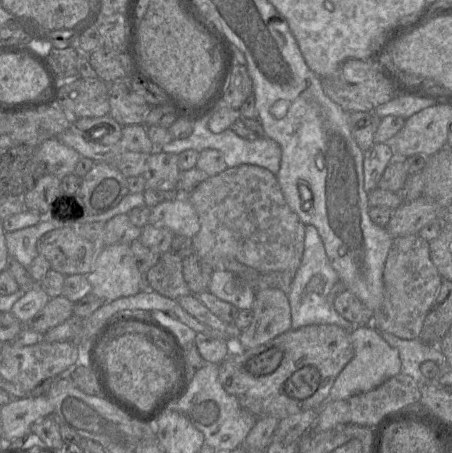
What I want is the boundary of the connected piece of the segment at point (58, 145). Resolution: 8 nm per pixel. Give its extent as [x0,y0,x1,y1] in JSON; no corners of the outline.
[38,138,81,177]

